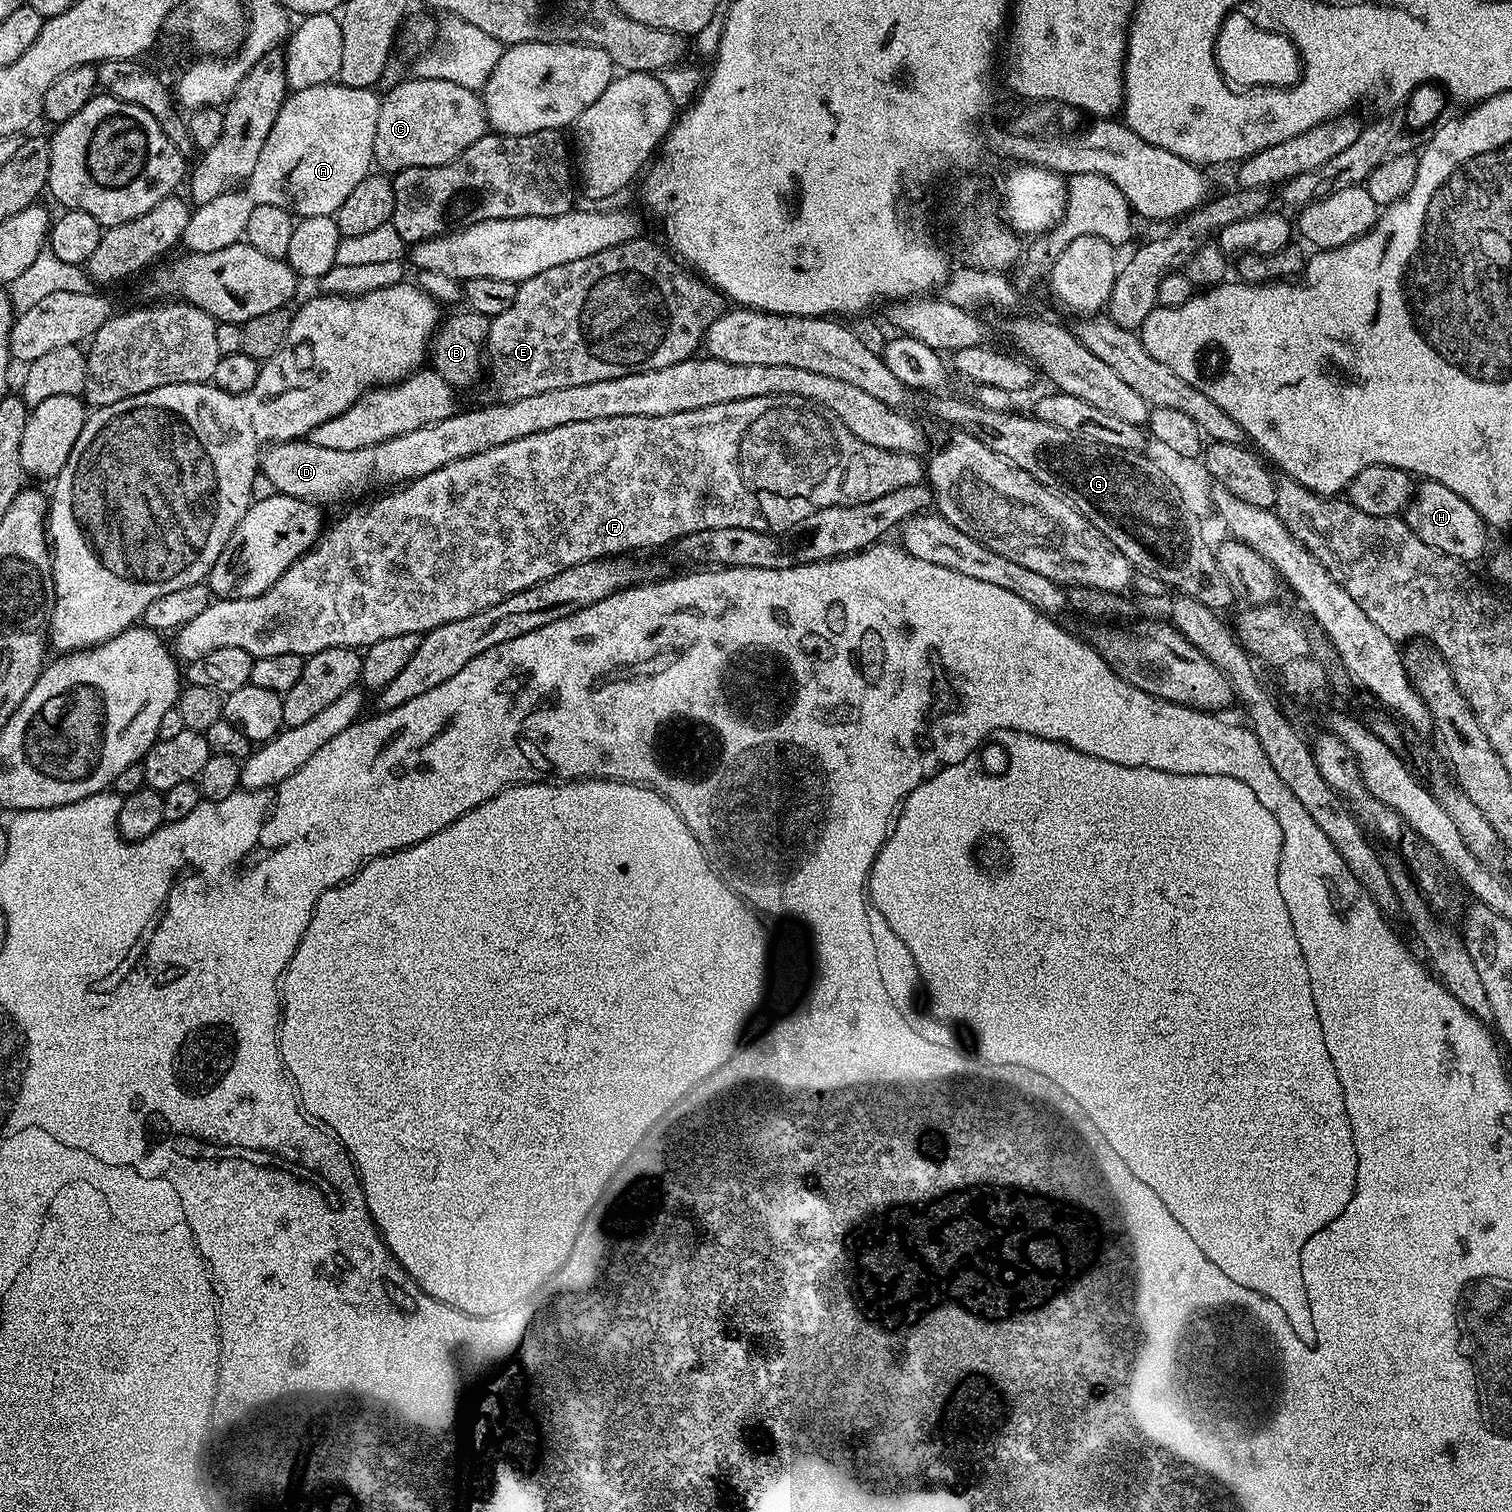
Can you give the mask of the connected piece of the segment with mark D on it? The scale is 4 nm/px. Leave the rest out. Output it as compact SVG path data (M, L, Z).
M689 358L658 370L626 374L622 378L566 386L562 390L550 390L508 403L494 402L485 408L472 408L469 412L460 410L430 428L410 430L410 434L395 436L374 446L362 446L358 450L329 450L326 446L314 446L310 438L282 440L273 447L276 449L269 456L267 453L262 471L269 476L275 491L281 496L313 502L321 502L327 496L340 500L343 496L356 496L366 491L371 484L396 486L401 482L417 480L455 459L466 458L542 430L554 430L554 426L566 426L570 422L678 414L682 410L763 396L806 398L830 410L830 414L838 414L838 418L842 418L842 422L846 422L849 430L862 438L862 442L870 442L870 446L878 446L882 450L920 454L924 448L923 430L904 410L880 402L873 395L866 394L866 390L850 386L850 382L842 382L842 378L826 378L826 374L814 374L814 370L801 370L799 366L758 366L711 358L696 359Z

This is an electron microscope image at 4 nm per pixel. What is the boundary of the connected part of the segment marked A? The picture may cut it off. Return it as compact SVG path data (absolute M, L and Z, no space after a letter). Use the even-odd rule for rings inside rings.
M341 82L289 93L270 134L266 134L254 174L244 181L242 190L218 194L211 202L192 208L183 247L188 252L209 252L241 243L254 206L282 206L300 218L335 217L354 186L374 168L374 133L378 131L381 101L374 93L373 89L348 87Z

